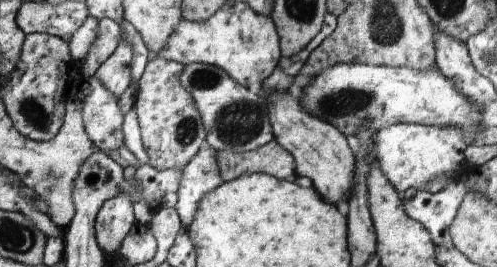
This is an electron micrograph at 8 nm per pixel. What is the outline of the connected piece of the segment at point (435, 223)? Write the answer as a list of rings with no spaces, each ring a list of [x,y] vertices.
[[[462,179],[435,194],[418,190],[415,197],[404,201],[404,211],[429,231],[437,250],[450,249],[454,247],[450,226],[466,193],[467,187]]]

